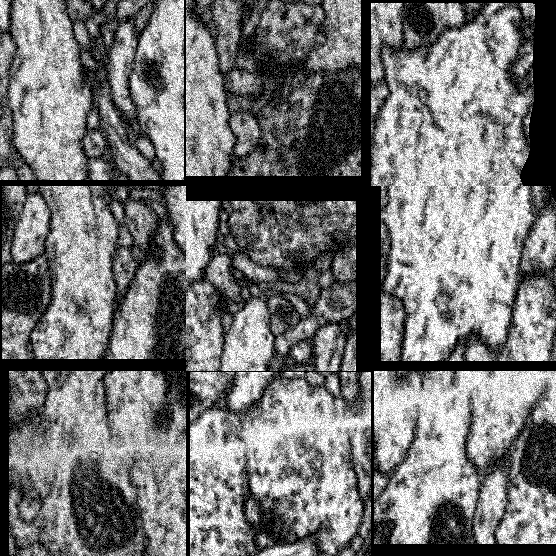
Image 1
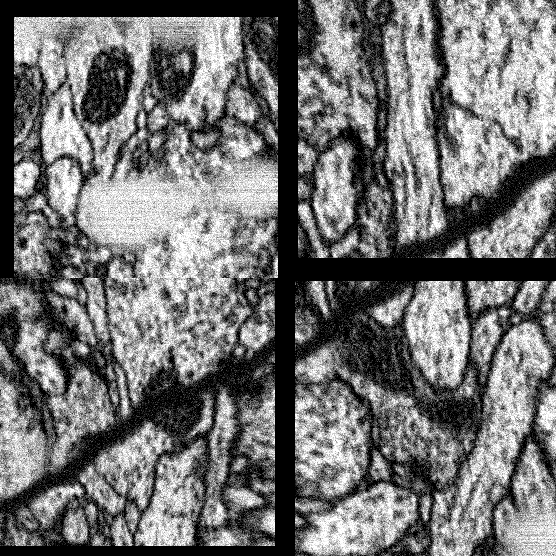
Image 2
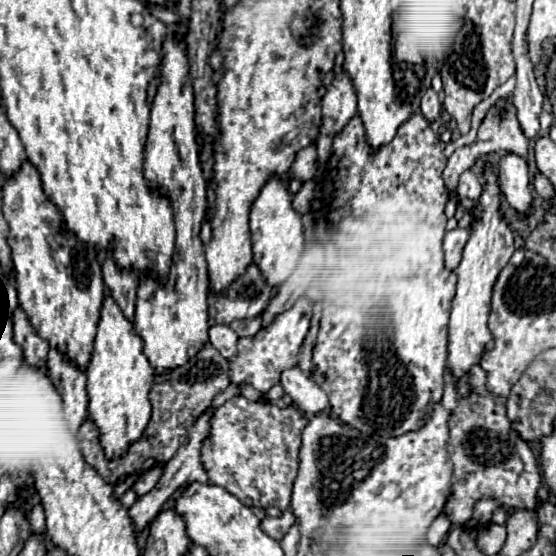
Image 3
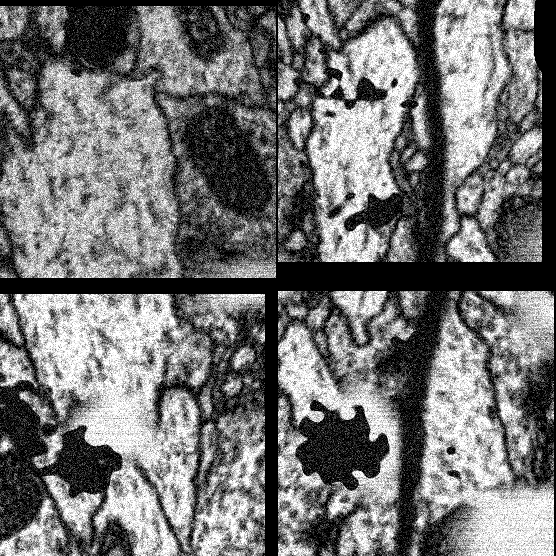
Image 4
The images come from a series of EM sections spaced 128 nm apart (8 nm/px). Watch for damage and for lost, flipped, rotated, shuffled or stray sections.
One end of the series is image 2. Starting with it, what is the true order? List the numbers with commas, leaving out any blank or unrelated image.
2, 3, 1, 4

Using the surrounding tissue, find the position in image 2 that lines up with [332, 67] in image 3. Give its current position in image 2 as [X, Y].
[261, 84]

